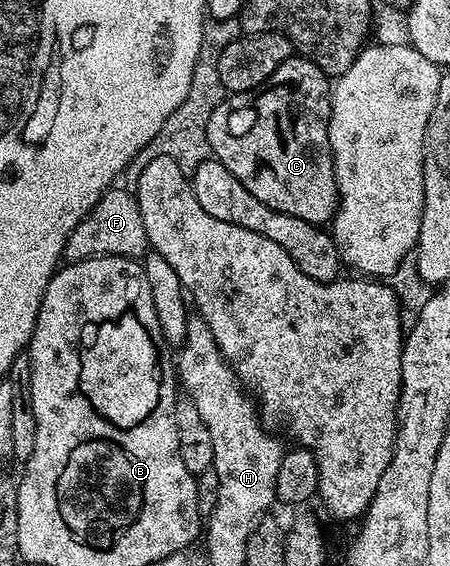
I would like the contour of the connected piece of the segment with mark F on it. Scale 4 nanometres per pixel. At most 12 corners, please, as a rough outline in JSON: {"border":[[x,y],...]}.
{"border":[[111,186],[72,229],[66,263],[91,255],[141,260],[137,198]]}

